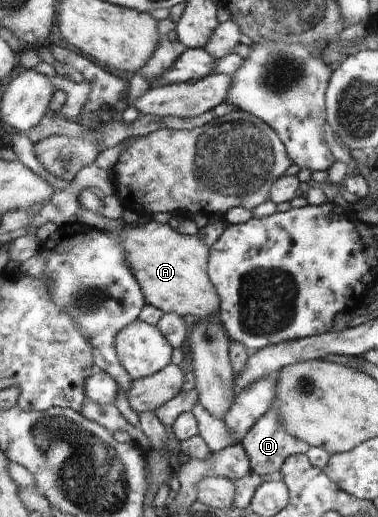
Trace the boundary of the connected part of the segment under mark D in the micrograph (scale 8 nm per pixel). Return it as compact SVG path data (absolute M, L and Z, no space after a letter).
M271 410L249 429L240 443L249 458L252 473L259 476L279 473L290 456L305 454L310 447L307 442L285 433L277 413Z

